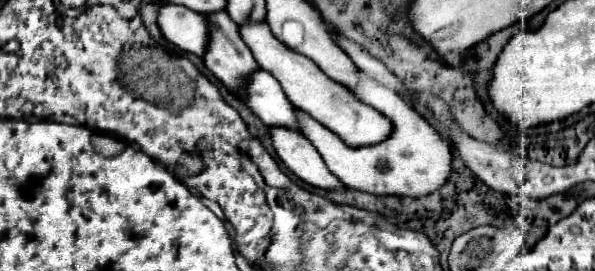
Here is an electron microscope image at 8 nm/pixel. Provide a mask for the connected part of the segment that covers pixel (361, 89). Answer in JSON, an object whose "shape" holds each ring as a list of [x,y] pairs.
{"shape":[[[358,71],[356,83],[350,87],[352,93],[384,113],[392,125],[394,131],[390,139],[372,145],[372,147],[360,147],[352,149],[348,147],[338,135],[334,135],[330,129],[314,121],[308,113],[298,111],[302,133],[306,139],[318,149],[328,169],[350,189],[366,191],[372,195],[398,195],[398,197],[426,197],[434,191],[438,191],[452,173],[452,145],[448,139],[438,135],[438,131],[418,113],[414,111],[406,101],[402,101],[394,91],[380,85],[376,79],[372,79],[368,73]]]}

